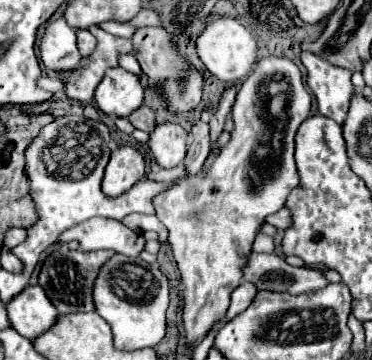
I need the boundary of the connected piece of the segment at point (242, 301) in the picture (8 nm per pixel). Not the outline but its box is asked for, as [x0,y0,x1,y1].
[219,281,255,325]

